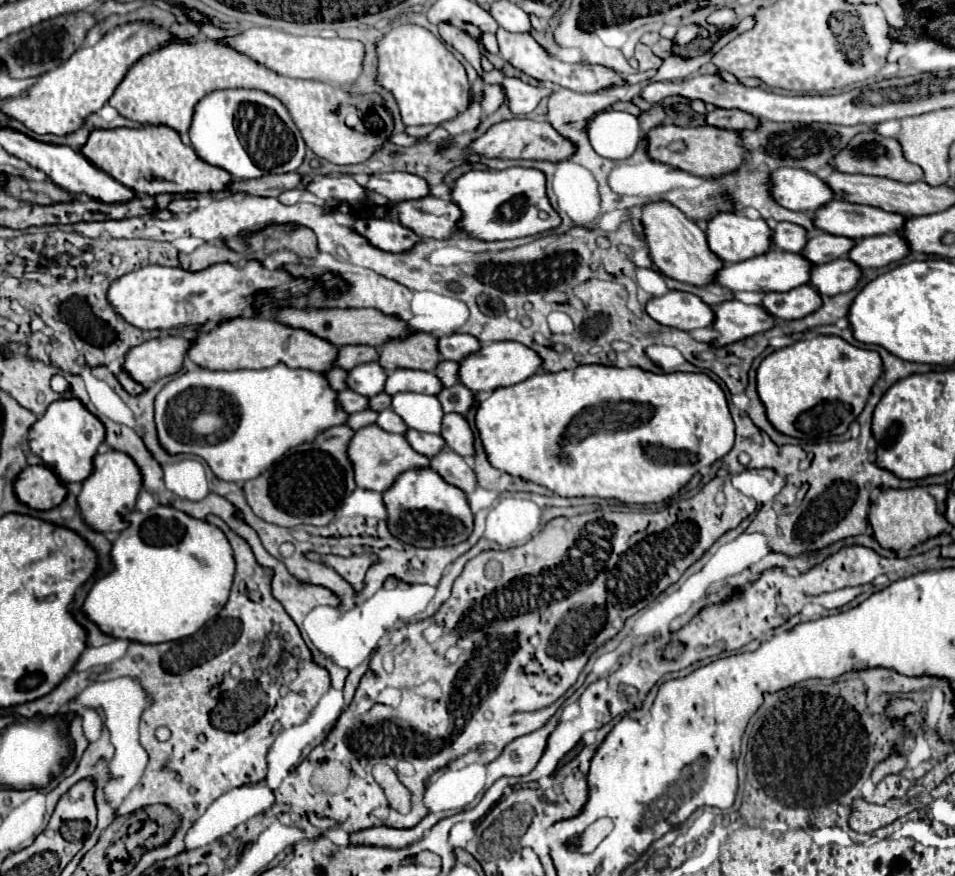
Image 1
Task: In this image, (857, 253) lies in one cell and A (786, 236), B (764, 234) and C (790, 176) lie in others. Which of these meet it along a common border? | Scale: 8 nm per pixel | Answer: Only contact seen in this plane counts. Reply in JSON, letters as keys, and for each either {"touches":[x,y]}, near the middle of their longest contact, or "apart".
{"A":"apart","B":"apart","C":"apart"}

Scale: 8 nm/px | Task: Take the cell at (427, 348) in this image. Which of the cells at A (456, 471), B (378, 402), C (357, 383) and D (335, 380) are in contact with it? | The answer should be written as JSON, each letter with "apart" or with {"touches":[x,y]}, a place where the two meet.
{"A":"apart","B":"apart","C":{"touches":[382,366]},"D":"apart"}

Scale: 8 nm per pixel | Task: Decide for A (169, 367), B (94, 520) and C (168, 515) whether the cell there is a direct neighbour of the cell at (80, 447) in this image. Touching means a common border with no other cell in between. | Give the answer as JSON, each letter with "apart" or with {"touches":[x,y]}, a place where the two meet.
{"A":"apart","B":{"touches":[92,468]},"C":"apart"}

